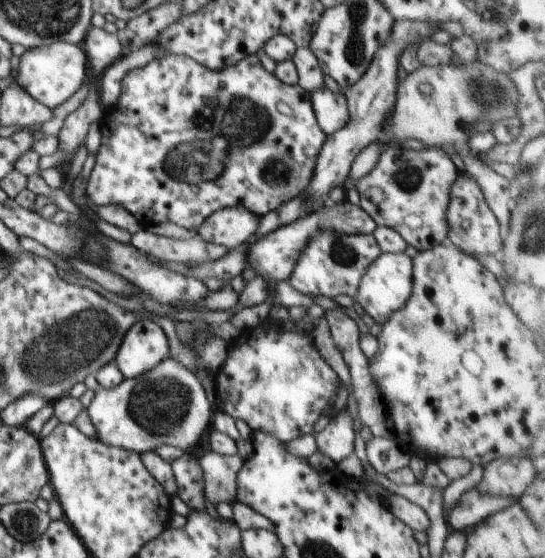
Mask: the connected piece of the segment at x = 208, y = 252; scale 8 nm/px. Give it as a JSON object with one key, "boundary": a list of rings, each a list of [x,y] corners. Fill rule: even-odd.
{"boundary":[[[145,229],[134,233],[130,244],[143,254],[152,255],[159,261],[169,261],[169,263],[217,261],[223,255],[227,255],[228,251],[227,247],[203,241],[198,235],[193,239],[180,240],[155,235]]]}

